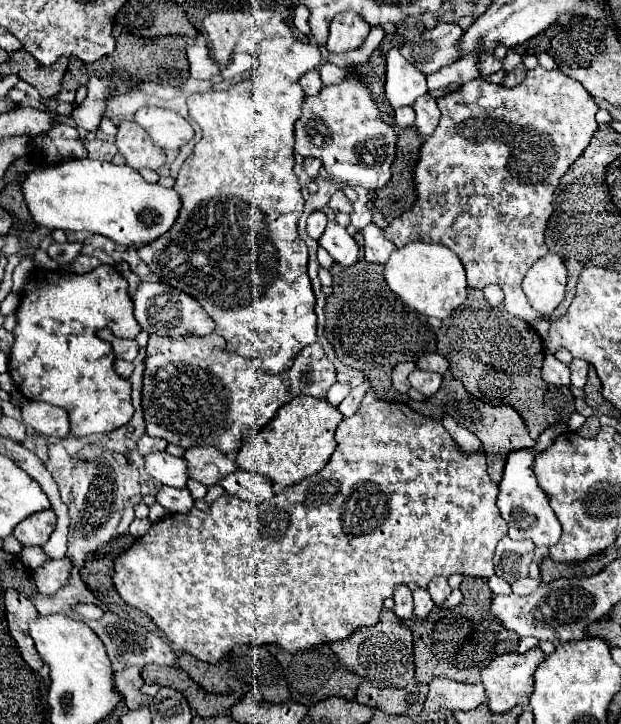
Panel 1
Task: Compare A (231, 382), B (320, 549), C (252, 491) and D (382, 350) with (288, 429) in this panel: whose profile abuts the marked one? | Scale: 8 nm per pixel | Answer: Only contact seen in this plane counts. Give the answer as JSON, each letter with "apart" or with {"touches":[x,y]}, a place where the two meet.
{"A":{"touches":[275,414]},"B":{"touches":[324,465]},"C":{"touches":[260,474]},"D":"apart"}

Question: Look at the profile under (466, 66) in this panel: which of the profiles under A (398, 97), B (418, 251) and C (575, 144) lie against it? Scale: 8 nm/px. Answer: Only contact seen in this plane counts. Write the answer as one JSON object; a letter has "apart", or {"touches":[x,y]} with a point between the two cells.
{"A":{"touches":[426,83]},"B":"apart","C":{"touches":[469,80]}}

